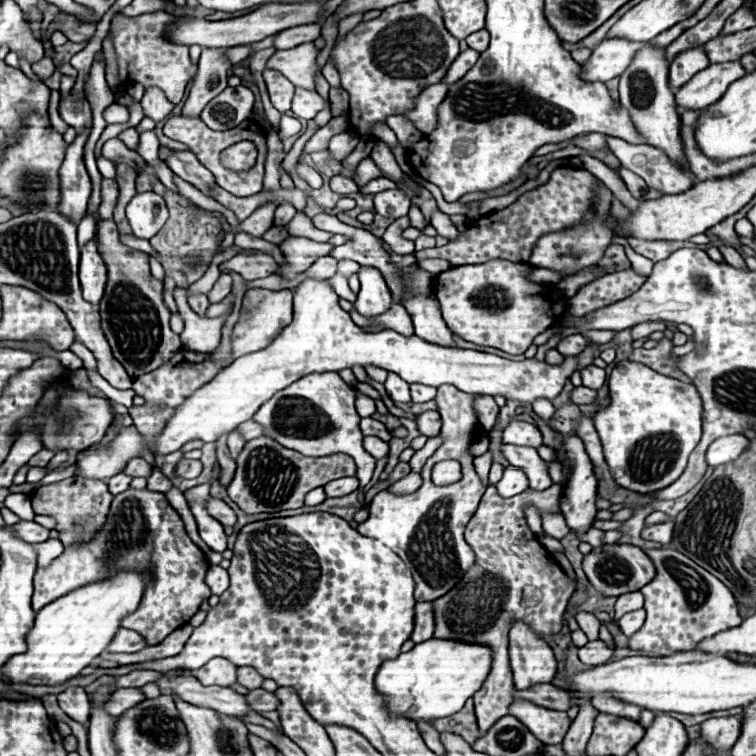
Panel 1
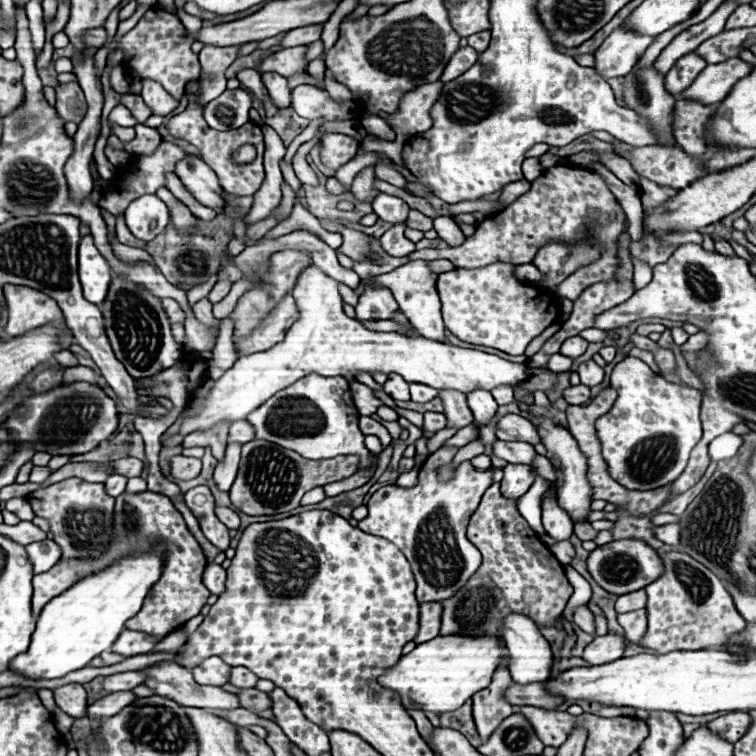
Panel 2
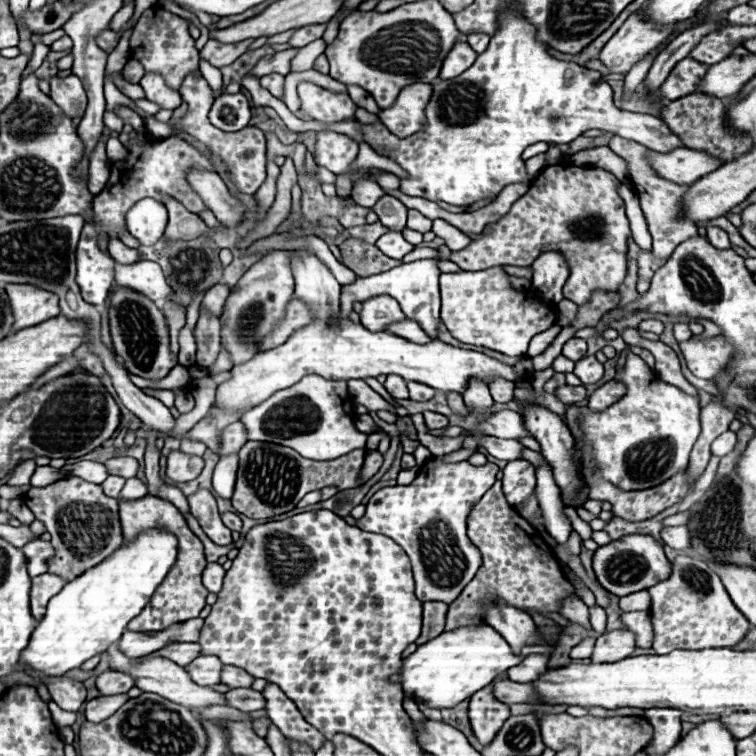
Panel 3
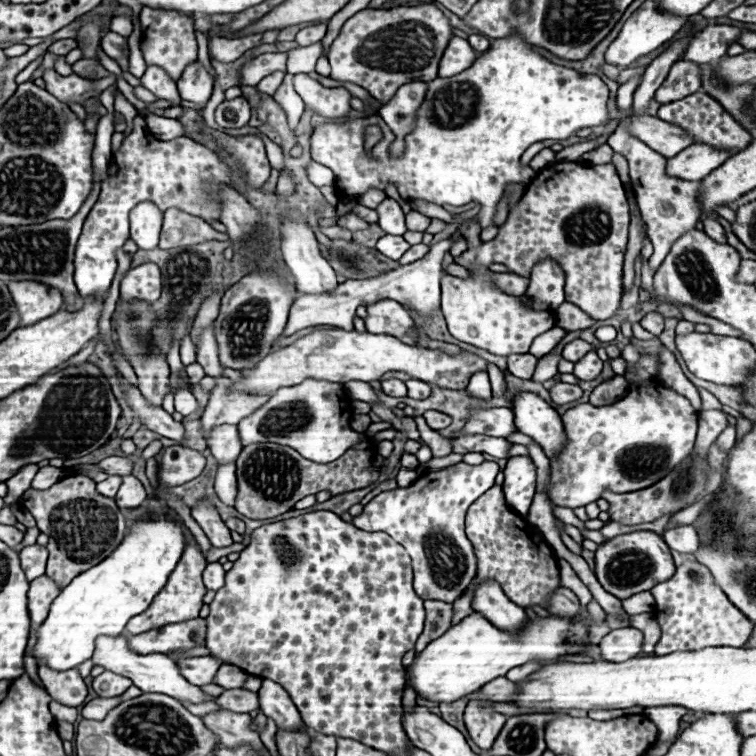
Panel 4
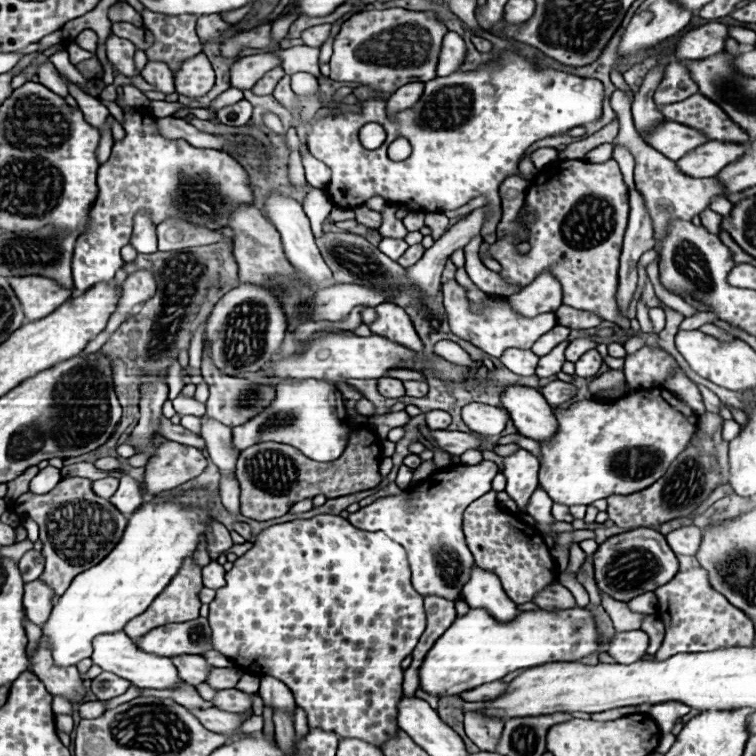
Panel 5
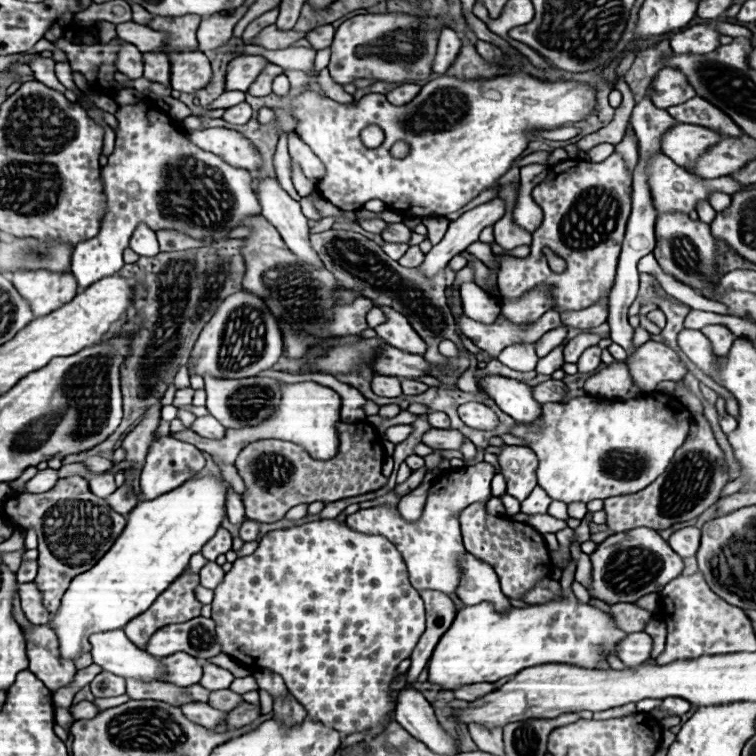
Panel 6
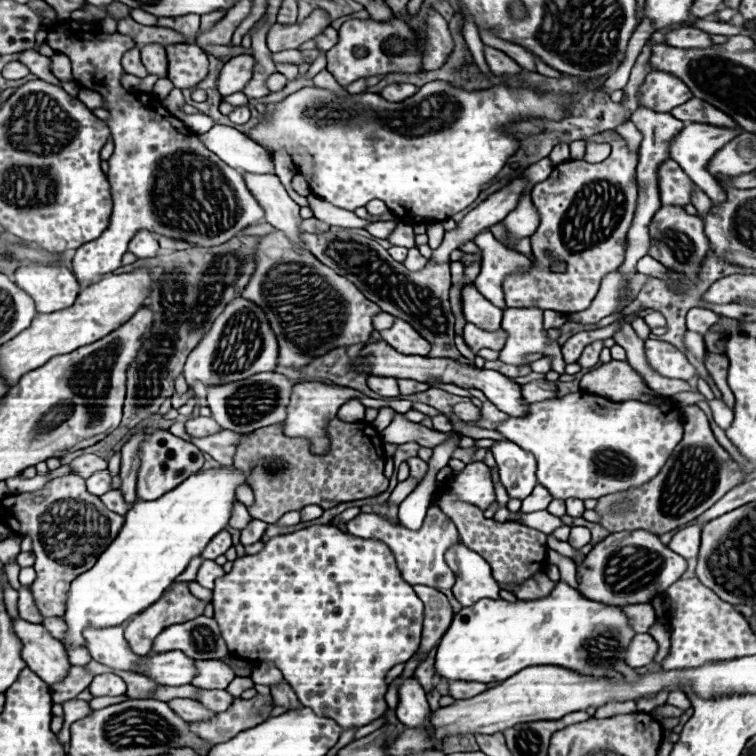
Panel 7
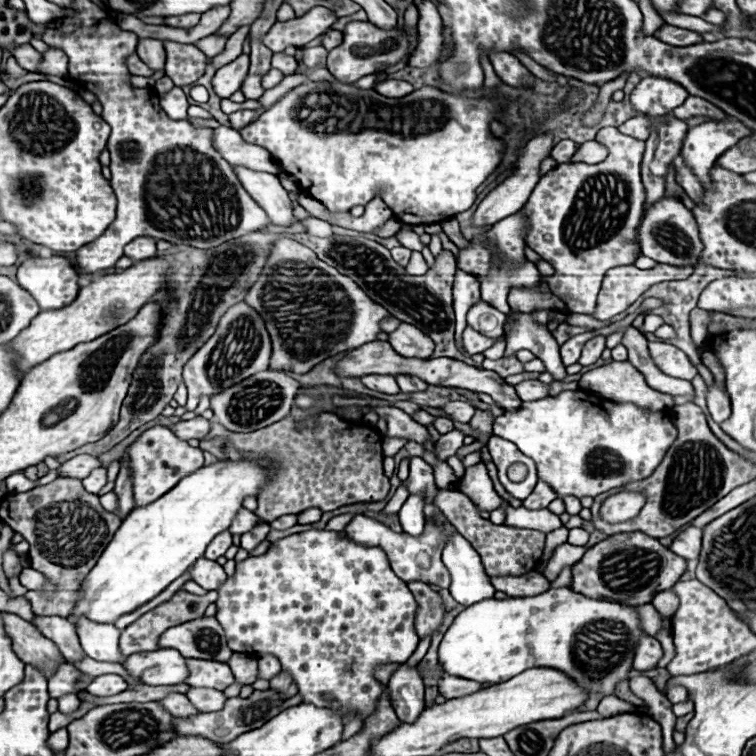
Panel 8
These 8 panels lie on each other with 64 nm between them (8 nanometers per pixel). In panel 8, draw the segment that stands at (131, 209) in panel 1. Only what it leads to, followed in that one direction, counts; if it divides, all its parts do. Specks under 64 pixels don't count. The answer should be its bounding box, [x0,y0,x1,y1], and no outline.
[124,236,156,260]

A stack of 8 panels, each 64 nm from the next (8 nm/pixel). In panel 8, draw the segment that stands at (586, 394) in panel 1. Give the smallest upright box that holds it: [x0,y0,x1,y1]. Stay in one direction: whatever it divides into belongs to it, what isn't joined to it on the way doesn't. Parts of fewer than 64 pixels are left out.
[516,380,550,402]

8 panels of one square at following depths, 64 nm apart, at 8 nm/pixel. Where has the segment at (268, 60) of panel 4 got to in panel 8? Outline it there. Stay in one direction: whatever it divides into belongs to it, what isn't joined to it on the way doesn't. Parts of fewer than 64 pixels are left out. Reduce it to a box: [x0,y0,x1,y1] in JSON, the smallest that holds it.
[212,54,250,98]

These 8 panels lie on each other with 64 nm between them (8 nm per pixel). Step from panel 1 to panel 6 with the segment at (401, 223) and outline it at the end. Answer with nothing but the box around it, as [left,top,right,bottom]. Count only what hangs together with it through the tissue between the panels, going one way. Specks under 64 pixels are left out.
[382,242,408,260]

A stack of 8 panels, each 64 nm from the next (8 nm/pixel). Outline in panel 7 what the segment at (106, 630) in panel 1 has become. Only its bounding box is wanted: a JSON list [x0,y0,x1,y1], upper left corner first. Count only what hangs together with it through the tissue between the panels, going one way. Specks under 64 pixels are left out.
[66,468,246,648]

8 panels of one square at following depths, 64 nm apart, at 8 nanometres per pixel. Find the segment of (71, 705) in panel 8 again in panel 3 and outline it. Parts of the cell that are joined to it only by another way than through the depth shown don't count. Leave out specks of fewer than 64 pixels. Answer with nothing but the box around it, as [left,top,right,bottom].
[86,694,130,724]

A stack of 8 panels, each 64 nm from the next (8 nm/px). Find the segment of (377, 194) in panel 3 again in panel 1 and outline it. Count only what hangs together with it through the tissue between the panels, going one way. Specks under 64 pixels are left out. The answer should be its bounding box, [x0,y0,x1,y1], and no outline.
[356,158,384,188]

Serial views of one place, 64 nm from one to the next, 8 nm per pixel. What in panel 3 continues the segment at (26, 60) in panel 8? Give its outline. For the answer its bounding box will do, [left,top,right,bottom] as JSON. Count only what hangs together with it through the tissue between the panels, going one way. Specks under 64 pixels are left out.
[50,74,86,118]

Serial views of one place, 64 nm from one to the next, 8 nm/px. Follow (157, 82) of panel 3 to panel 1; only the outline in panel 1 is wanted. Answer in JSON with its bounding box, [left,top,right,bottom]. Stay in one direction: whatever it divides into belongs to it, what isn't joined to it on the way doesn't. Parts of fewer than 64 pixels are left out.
[140,88,174,122]

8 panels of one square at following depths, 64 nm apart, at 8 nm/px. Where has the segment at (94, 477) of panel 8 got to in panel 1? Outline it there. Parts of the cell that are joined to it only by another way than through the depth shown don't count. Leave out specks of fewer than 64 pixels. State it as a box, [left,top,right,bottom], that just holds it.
[108,474,132,496]

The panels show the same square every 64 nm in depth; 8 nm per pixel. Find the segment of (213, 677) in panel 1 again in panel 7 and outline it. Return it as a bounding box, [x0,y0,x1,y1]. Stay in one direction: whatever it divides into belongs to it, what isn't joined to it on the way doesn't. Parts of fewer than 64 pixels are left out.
[142,650,196,686]

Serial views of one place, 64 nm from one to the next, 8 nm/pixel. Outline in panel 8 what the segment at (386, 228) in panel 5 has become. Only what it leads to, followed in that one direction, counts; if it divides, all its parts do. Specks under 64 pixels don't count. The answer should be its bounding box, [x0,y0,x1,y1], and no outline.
[396,228,424,250]

